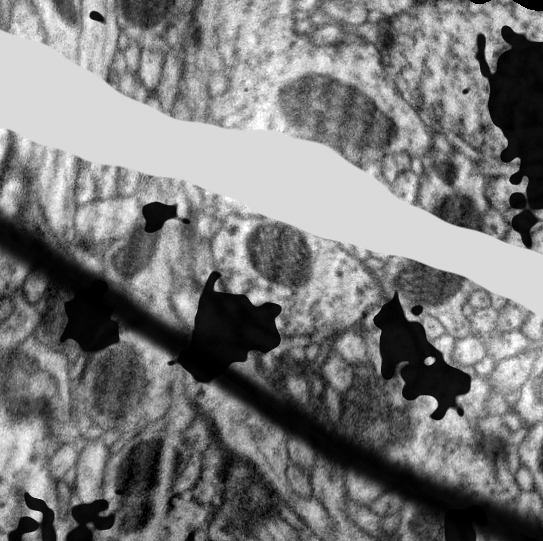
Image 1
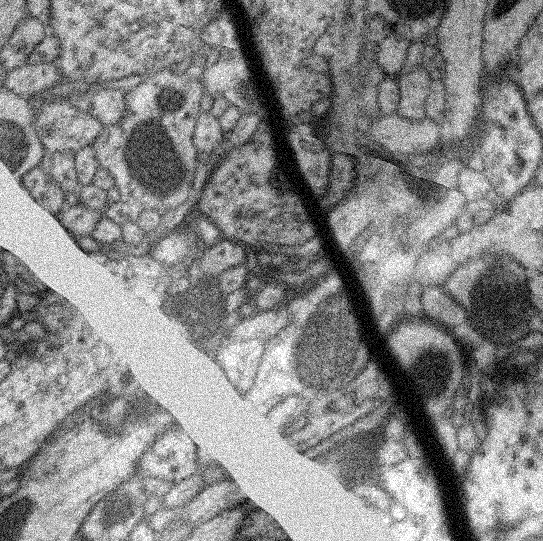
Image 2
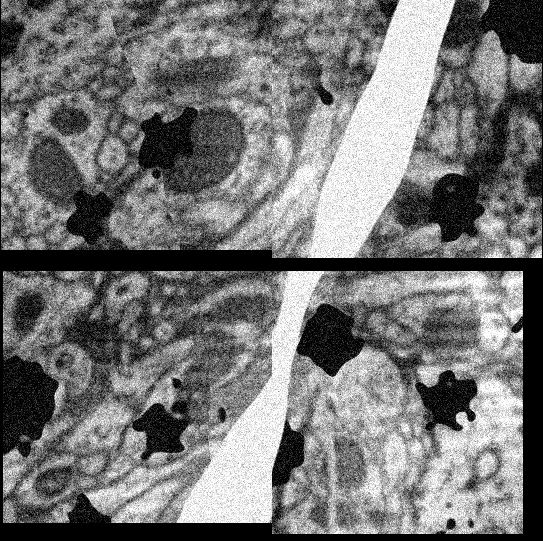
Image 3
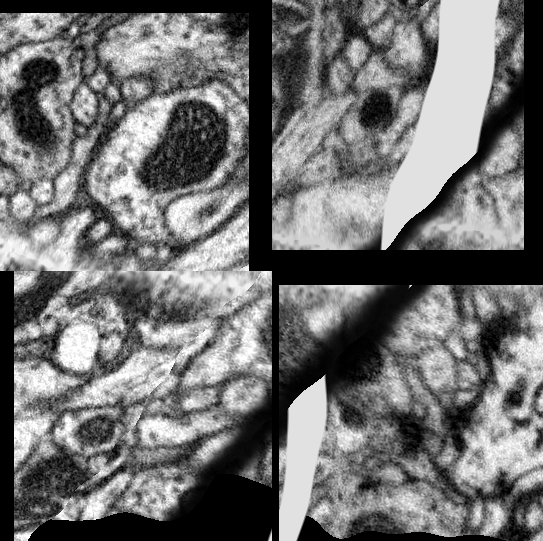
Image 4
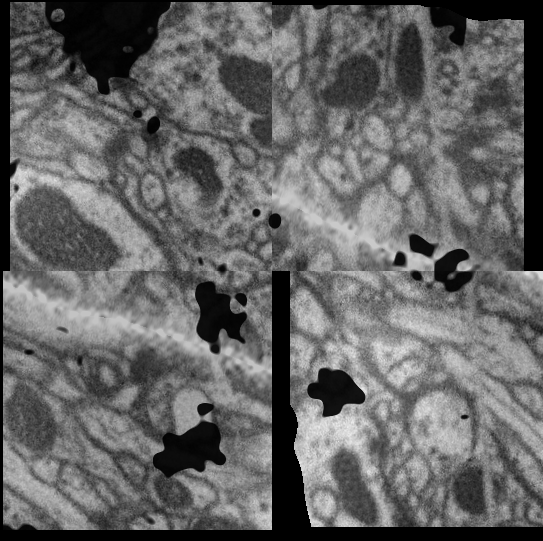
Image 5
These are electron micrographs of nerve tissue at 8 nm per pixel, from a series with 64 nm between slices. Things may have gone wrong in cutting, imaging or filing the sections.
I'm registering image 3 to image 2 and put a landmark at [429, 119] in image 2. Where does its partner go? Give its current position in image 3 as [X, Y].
[458, 152]

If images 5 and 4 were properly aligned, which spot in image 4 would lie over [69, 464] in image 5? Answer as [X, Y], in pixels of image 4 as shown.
[249, 380]

